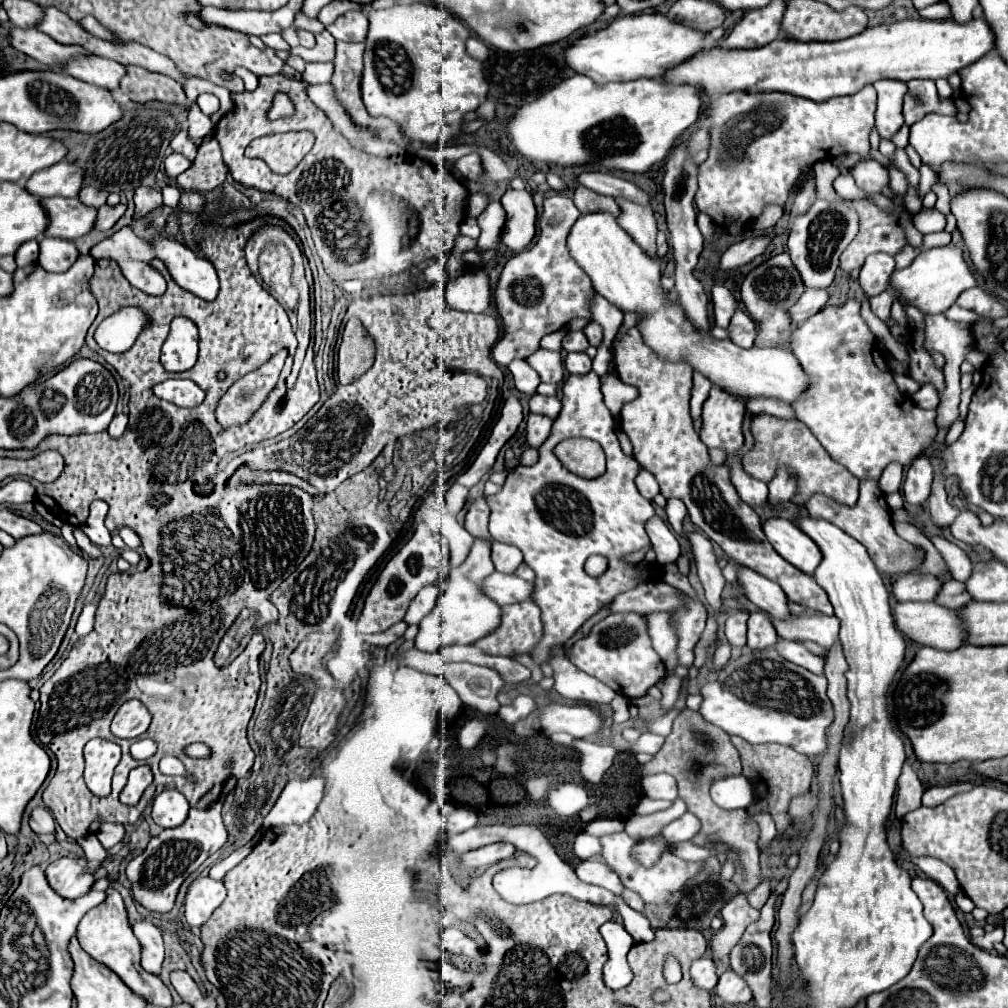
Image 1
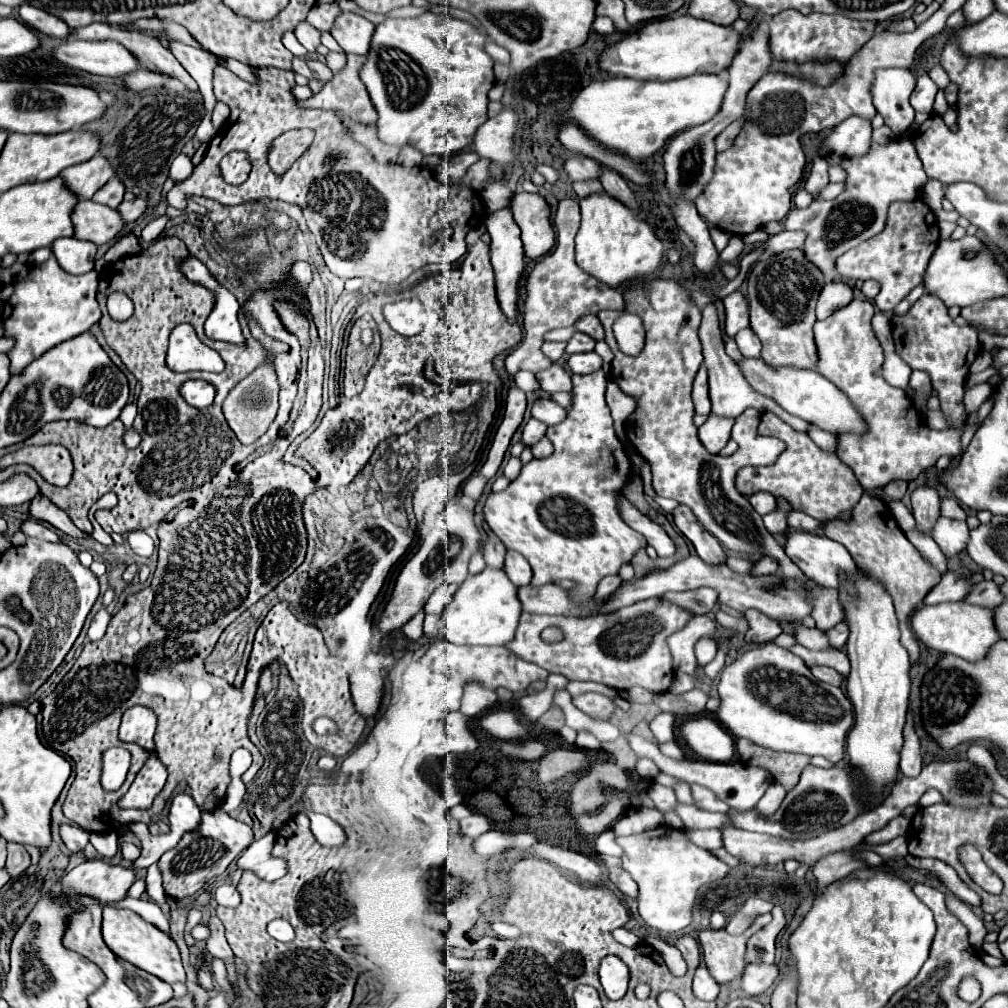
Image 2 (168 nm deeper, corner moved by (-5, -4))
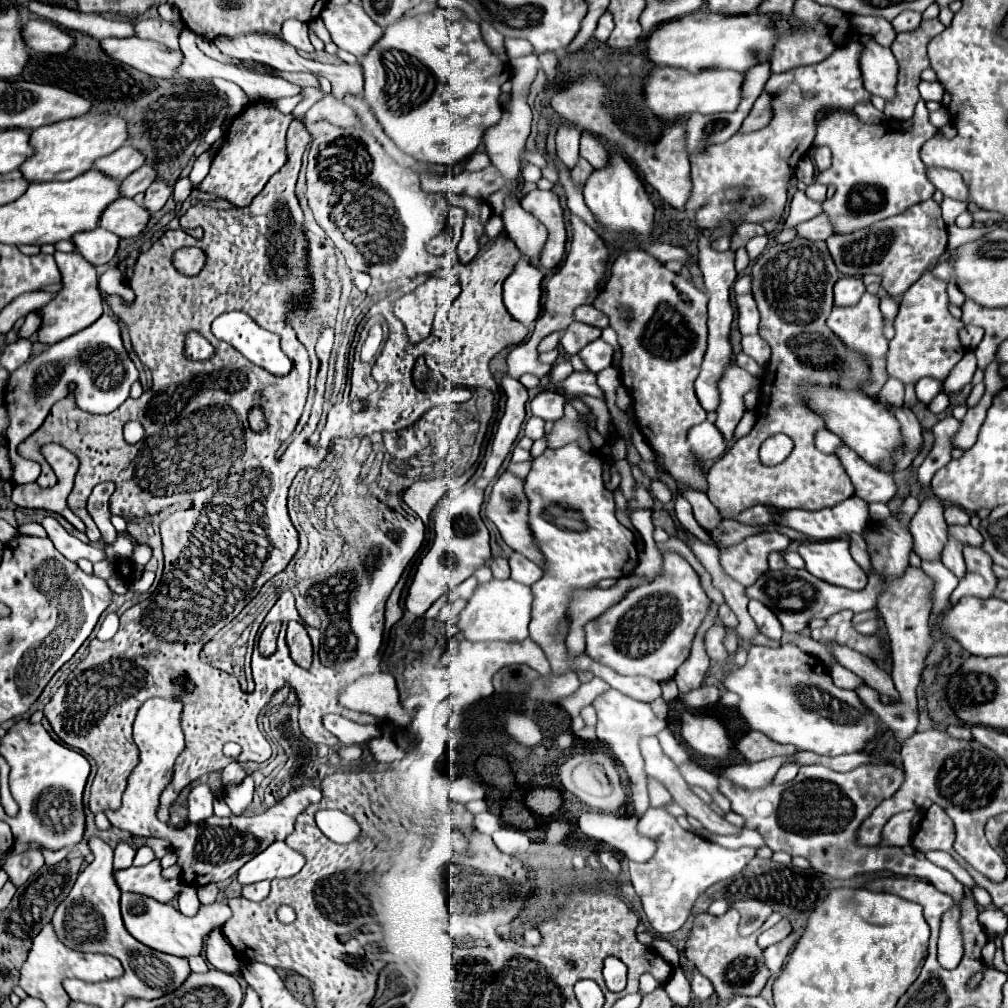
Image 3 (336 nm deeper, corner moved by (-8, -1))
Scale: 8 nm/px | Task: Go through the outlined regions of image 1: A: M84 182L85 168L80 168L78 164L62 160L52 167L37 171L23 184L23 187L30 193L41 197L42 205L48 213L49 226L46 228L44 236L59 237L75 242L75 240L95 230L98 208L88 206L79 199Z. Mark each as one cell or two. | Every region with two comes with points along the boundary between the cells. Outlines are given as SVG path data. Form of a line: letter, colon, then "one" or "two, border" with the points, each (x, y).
A: two, border (41, 198), (57, 195), (78, 198)

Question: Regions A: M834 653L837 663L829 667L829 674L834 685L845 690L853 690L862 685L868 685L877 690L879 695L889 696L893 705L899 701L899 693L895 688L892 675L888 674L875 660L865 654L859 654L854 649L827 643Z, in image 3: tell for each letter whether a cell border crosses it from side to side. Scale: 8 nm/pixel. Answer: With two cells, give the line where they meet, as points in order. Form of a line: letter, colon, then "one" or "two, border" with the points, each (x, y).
A: two, border (837, 663), (851, 670), (865, 684)

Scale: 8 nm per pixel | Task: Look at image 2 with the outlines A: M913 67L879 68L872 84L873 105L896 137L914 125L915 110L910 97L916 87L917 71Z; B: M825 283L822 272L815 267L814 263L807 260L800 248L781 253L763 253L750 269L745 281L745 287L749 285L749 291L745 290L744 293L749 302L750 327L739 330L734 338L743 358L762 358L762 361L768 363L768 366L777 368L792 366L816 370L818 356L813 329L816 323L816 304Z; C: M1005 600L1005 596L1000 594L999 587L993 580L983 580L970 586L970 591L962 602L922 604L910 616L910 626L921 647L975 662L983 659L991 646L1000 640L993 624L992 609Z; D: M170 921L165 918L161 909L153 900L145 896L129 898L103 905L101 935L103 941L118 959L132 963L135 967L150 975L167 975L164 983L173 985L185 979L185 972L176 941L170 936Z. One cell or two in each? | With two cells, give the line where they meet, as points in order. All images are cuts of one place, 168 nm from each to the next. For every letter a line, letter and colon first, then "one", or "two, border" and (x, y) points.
A: one
B: two, border (750, 327), (761, 343), (760, 357)
C: two, border (962, 602), (977, 604), (991, 610)
D: two, border (105, 905), (137, 912), (150, 924), (169, 935)

